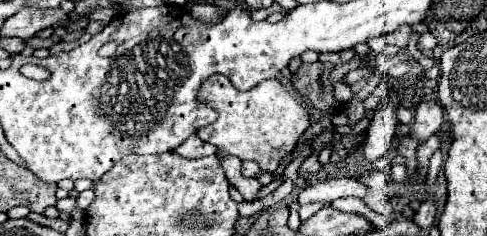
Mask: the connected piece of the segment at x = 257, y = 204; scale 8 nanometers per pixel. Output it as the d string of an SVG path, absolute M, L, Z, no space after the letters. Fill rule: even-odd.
M261 199L261 201L253 201L253 203L239 203L239 213L241 215L255 215L255 213L259 213L261 209L265 209L267 207L267 201L265 199Z

